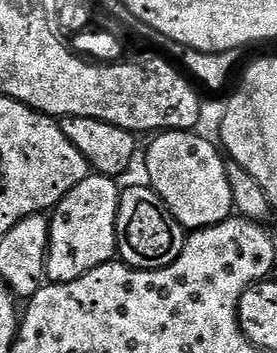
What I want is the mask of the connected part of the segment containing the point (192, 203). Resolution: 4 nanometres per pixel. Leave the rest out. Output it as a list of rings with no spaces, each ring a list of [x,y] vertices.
[[[164,131],[150,138],[151,146],[147,149],[146,180],[187,231],[221,223],[232,216],[235,207],[227,174],[228,162],[220,146],[197,134],[195,131]]]

